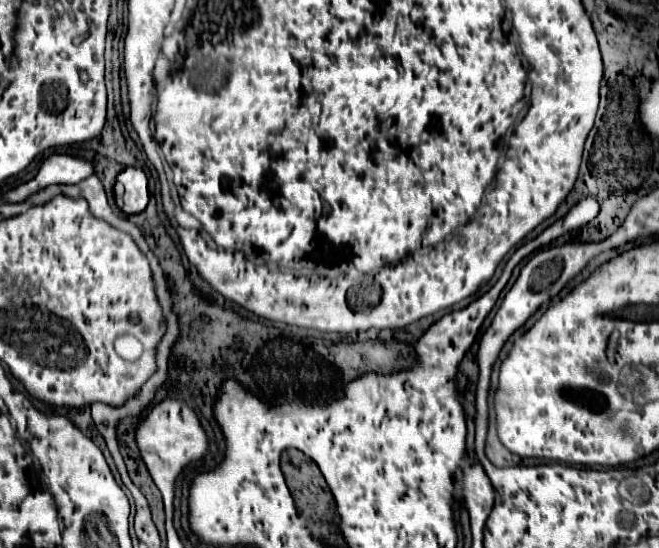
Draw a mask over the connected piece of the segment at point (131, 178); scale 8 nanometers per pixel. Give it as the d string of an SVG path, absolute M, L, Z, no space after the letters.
M125 168L115 178L115 204L127 216L139 214L149 202L149 188L143 170Z

